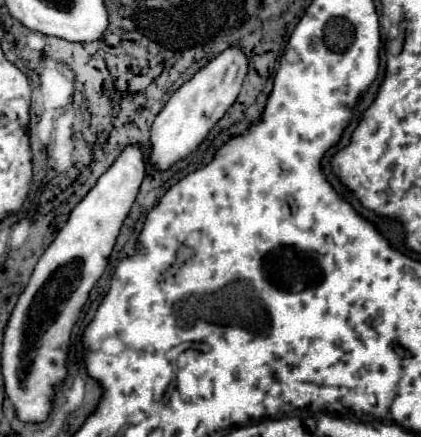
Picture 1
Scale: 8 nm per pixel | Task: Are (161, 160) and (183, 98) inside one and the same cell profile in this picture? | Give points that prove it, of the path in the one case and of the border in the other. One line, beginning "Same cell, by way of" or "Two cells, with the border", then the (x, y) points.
Same cell, by way of (169, 129)

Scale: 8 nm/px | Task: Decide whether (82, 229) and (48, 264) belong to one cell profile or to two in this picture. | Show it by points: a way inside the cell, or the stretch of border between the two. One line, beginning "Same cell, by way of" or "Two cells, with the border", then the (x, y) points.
Same cell, by way of (65, 247)

